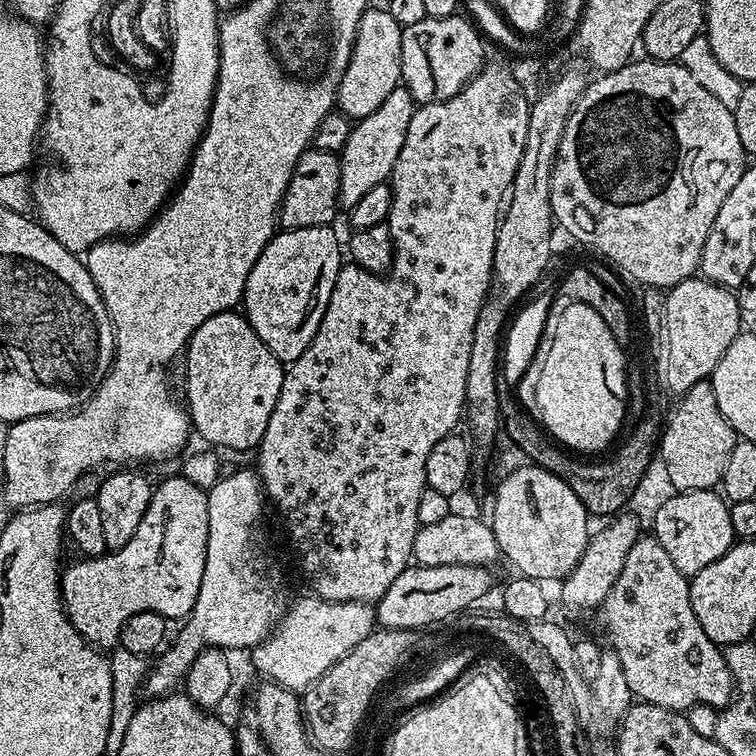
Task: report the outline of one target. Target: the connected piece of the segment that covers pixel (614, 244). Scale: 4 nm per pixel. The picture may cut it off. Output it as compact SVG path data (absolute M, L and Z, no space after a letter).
M636 58L618 70L597 75L589 83L582 98L578 98L578 102L572 107L566 128L562 130L562 140L552 167L550 178L552 215L555 223L559 227L561 224L578 243L601 252L614 267L621 268L628 276L633 276L640 286L667 290L678 282L691 280L697 275L702 250L706 246L706 234L710 234L710 226L714 218L718 218L718 210L722 207L722 202L726 202L726 194L734 190L734 185L738 178L742 178L745 167L746 153L742 141L738 139L738 126L732 117L732 108L718 102L718 98L714 98L710 90L705 90L698 83L698 78L694 78L694 74L690 74L690 70L686 70L683 64Z

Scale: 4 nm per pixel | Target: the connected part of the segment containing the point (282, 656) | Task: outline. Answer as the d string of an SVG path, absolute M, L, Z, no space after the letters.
M307 594L301 600L291 601L290 607L280 618L280 623L260 644L251 649L252 664L261 672L265 681L289 688L300 694L309 688L334 662L346 658L362 638L374 630L376 610L372 604L324 600Z

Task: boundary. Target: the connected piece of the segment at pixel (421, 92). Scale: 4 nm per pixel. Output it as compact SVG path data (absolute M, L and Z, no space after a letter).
M467 15L424 16L422 22L414 22L414 26L401 28L400 33L400 79L417 105L454 98L485 67L485 41Z

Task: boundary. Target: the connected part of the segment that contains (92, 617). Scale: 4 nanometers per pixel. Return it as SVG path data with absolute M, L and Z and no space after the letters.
M183 474L157 483L138 531L126 546L103 556L77 559L77 564L63 569L60 599L74 630L89 644L109 650L119 645L122 626L134 614L153 612L172 622L187 617L198 598L198 586L202 586L202 570L206 570L209 526L205 489Z

